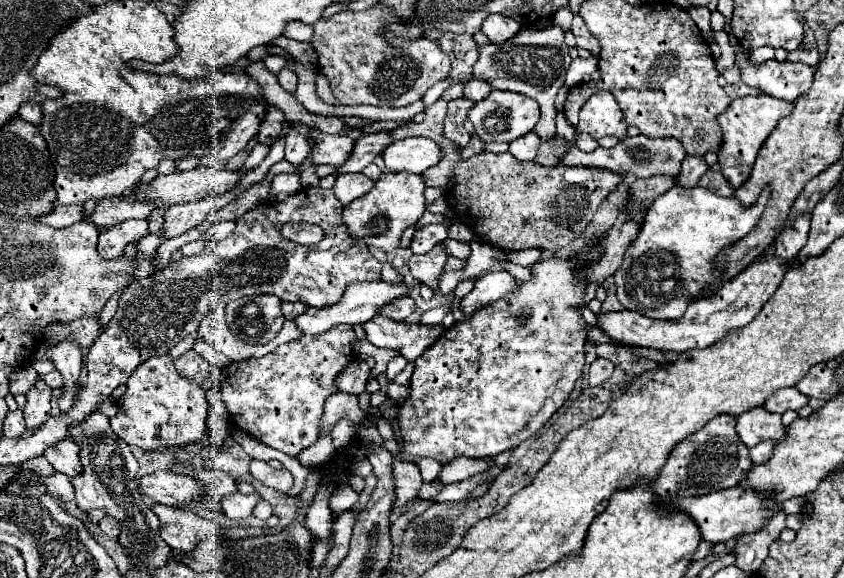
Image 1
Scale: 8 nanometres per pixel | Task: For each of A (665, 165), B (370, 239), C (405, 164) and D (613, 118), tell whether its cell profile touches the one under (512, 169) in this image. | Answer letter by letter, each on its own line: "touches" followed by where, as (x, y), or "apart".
A: touches (591, 166)
B: touches (422, 180)
C: touches (429, 138)
D: apart

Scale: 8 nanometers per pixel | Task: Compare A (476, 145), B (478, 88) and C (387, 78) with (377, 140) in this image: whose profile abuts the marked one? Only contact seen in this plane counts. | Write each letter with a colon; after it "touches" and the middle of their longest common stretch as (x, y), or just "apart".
A: apart
B: apart
C: apart

